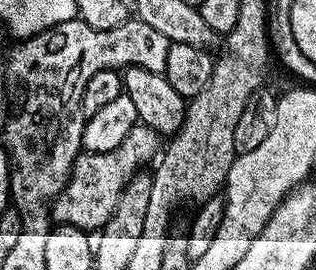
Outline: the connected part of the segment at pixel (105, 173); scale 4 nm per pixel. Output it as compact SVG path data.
M140 123L133 127L133 131L129 131L129 135L125 135L121 147L113 147L113 151L80 152L65 187L51 202L52 222L56 226L68 225L84 231L102 229L105 223L109 223L117 207L117 199L121 199L125 187L134 179L136 173L140 172L141 167L147 167L147 164L150 166L156 160L160 149L160 134Z

